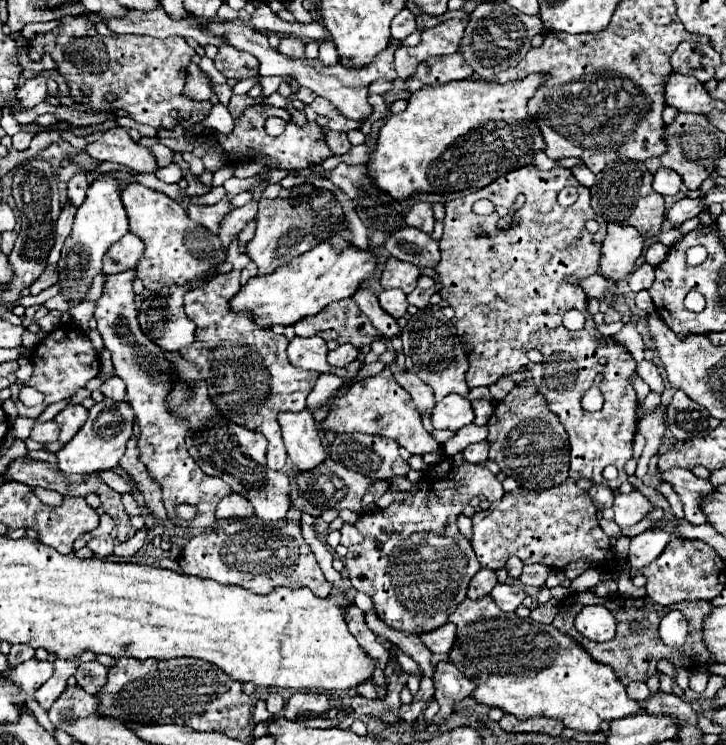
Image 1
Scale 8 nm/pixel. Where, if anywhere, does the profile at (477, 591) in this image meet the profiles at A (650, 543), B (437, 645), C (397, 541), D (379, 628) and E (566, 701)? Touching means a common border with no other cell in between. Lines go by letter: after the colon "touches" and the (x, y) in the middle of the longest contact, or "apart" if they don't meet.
A: apart
B: apart
C: touches (470, 581)
D: apart
E: touches (477, 598)

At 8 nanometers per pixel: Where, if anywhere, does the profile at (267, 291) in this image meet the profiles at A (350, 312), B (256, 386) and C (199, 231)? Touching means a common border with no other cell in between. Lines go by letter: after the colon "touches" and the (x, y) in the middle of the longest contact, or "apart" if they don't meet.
A: touches (321, 310)
B: touches (245, 311)
C: apart

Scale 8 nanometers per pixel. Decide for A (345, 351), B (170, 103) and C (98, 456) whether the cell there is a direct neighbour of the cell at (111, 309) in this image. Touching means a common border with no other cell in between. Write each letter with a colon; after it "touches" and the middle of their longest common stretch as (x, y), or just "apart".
A: apart
B: apart
C: touches (132, 408)

